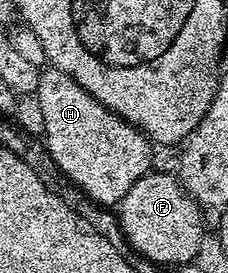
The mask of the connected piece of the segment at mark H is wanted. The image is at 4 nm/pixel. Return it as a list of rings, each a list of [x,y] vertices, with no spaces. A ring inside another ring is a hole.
[[[41,70],[34,92],[46,120],[42,139],[61,173],[88,198],[101,205],[116,205],[142,176],[152,171],[153,144],[143,131],[99,103],[66,73]]]

